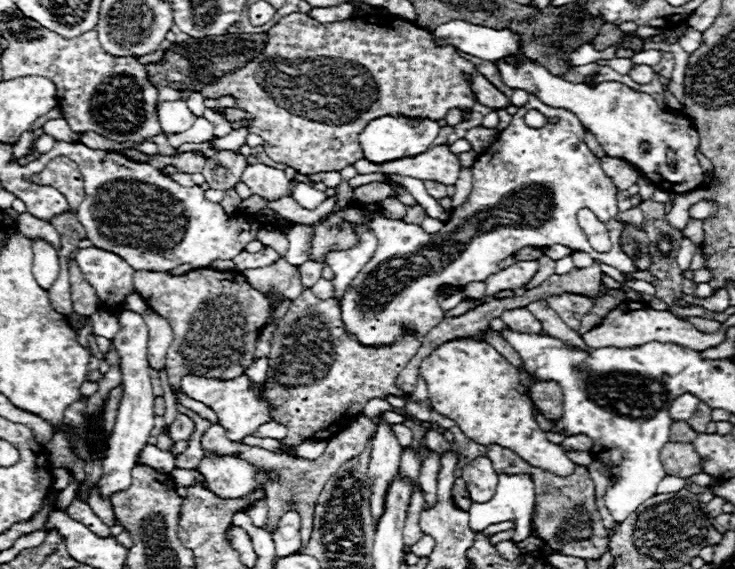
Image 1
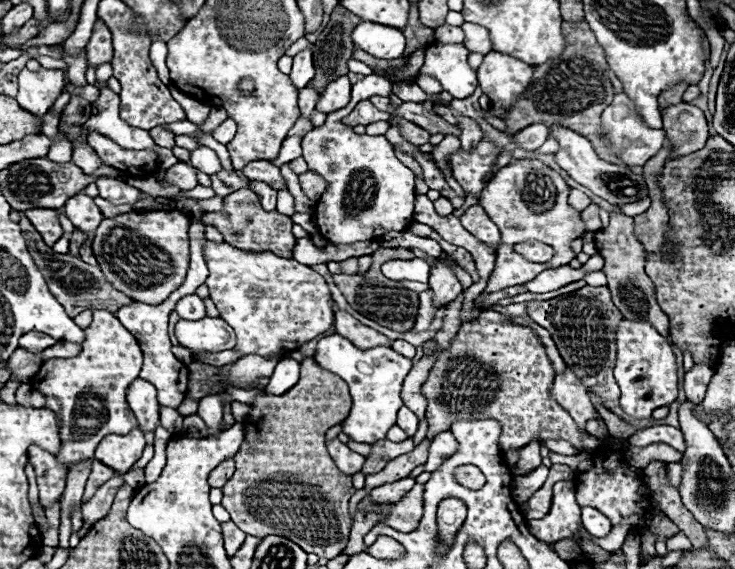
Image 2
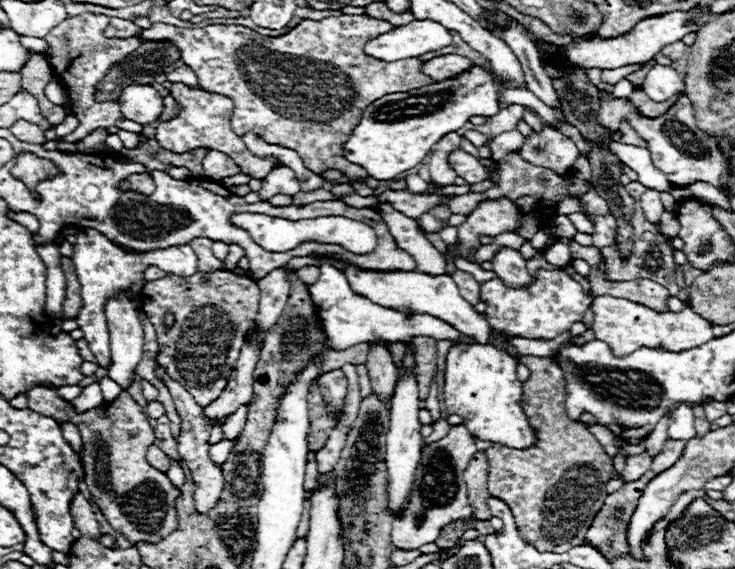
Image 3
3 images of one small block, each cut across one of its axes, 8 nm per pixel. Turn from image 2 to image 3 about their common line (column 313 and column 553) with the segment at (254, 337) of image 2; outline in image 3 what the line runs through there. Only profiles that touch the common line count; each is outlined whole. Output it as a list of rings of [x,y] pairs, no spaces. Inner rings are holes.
[[[538,270],[532,284],[524,288],[510,288],[498,276],[480,284],[480,300],[488,304],[484,316],[492,328],[510,336],[552,340],[558,334],[568,332],[574,322],[582,322],[582,316],[592,306],[594,296],[586,294],[582,284],[564,270]]]

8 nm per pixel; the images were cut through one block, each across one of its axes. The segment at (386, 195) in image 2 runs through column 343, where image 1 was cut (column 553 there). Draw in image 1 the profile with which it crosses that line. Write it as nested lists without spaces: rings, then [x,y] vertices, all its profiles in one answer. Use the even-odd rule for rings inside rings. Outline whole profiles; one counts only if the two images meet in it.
[[[536,96],[528,98],[528,104],[518,108],[512,116],[508,128],[504,128],[496,142],[480,154],[480,158],[472,166],[472,194],[468,202],[460,208],[454,208],[450,220],[438,234],[426,234],[418,224],[406,224],[402,220],[392,220],[376,214],[368,220],[358,206],[346,206],[336,214],[328,214],[324,222],[312,222],[314,235],[311,237],[311,260],[325,262],[325,254],[331,250],[347,250],[358,244],[355,225],[364,223],[378,236],[376,254],[366,262],[366,266],[358,272],[358,290],[346,290],[346,300],[350,304],[342,306],[342,322],[362,344],[390,344],[400,334],[398,324],[410,322],[416,326],[416,338],[422,338],[430,328],[444,320],[444,312],[438,308],[434,294],[442,286],[466,286],[468,282],[482,282],[490,274],[498,272],[498,262],[514,256],[524,246],[552,246],[562,244],[574,252],[588,252],[594,260],[602,260],[620,272],[636,270],[632,260],[620,250],[620,234],[622,222],[614,220],[618,214],[616,206],[616,188],[612,180],[602,172],[600,160],[590,152],[584,144],[584,126],[578,118],[568,110],[556,110],[546,106]],[[530,108],[540,110],[548,118],[556,118],[556,124],[546,124],[544,128],[530,128],[524,122],[524,116]],[[580,208],[590,208],[600,222],[606,224],[612,248],[610,252],[596,252],[584,232],[578,226],[576,214]]]

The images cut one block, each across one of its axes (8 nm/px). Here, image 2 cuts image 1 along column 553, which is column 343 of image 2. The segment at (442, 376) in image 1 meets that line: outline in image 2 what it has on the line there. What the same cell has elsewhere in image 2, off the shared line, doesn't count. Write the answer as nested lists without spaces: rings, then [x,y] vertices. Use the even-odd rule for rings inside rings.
[[[338,438],[334,440],[326,440],[326,446],[328,446],[328,452],[330,456],[334,458],[336,466],[344,472],[344,474],[356,474],[360,472],[362,464],[364,464],[364,456],[358,454],[358,452],[352,452],[344,442],[340,442]]]

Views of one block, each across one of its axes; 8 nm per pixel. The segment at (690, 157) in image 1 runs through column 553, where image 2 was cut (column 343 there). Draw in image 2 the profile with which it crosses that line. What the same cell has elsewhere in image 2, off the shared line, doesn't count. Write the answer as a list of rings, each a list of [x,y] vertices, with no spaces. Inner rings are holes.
[[[346,74],[338,76],[334,82],[330,82],[324,88],[316,108],[324,114],[330,114],[332,110],[338,110],[338,108],[346,106],[346,102],[350,102],[350,90],[352,90],[352,84],[350,84],[348,76]]]

